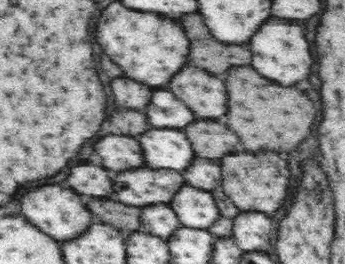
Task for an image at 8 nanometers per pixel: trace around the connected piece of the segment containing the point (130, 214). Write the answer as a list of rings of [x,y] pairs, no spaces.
[[[90,197],[90,201],[86,201],[86,205],[90,205],[90,211],[94,215],[100,217],[102,223],[110,223],[118,229],[126,229],[126,231],[138,231],[140,227],[140,217],[142,217],[142,207],[128,207],[116,201],[108,201],[108,199],[96,199]]]

